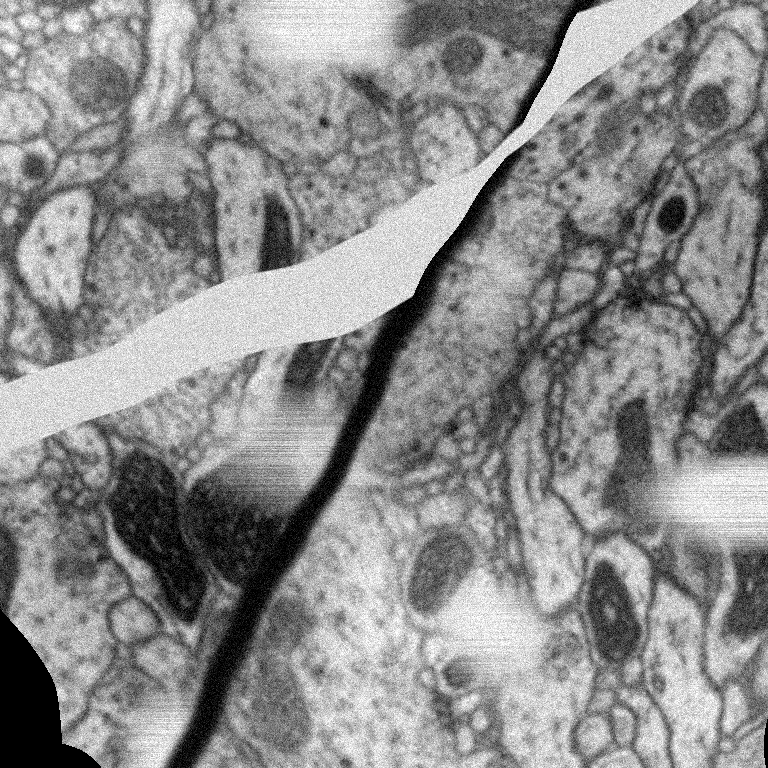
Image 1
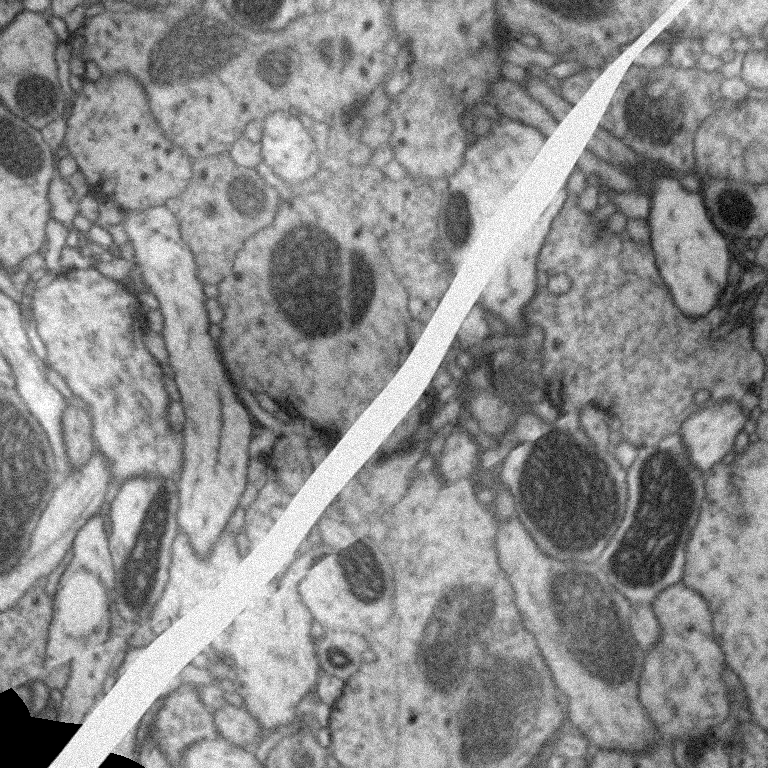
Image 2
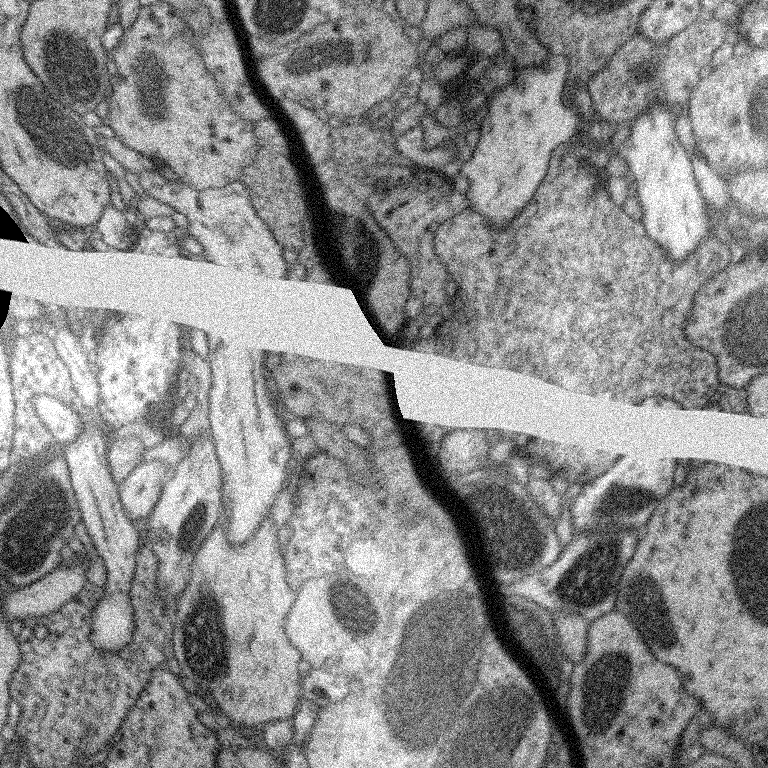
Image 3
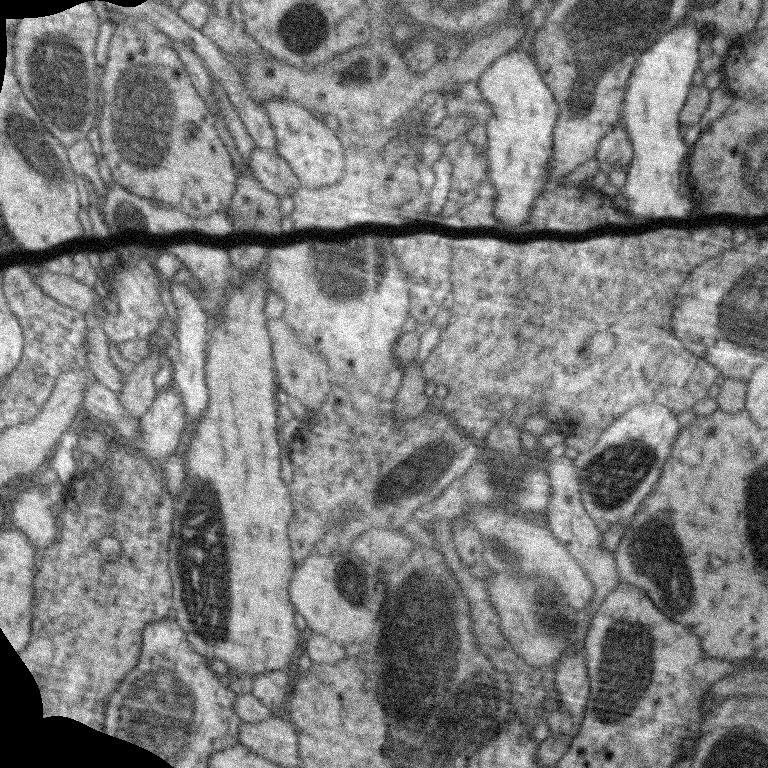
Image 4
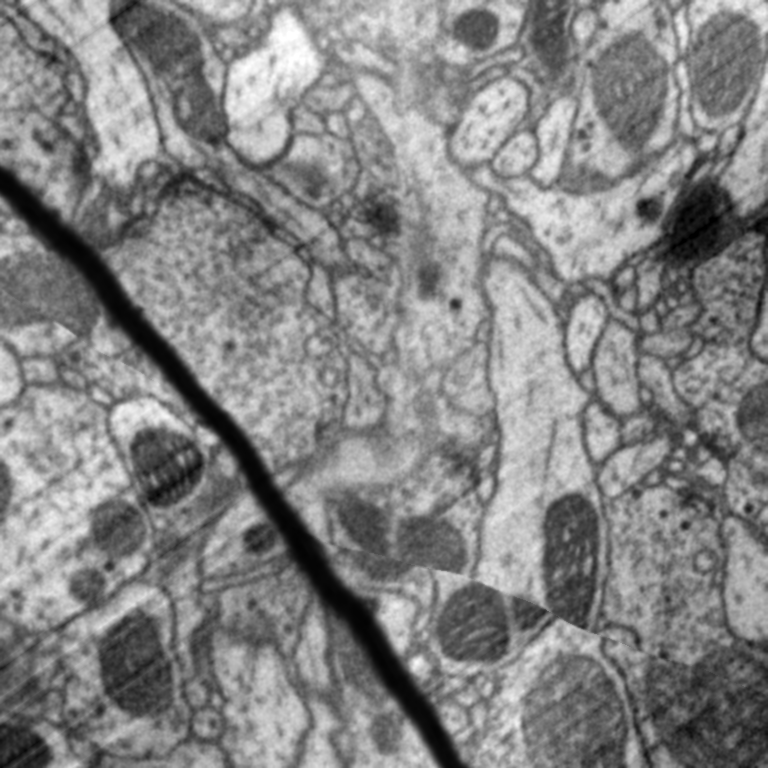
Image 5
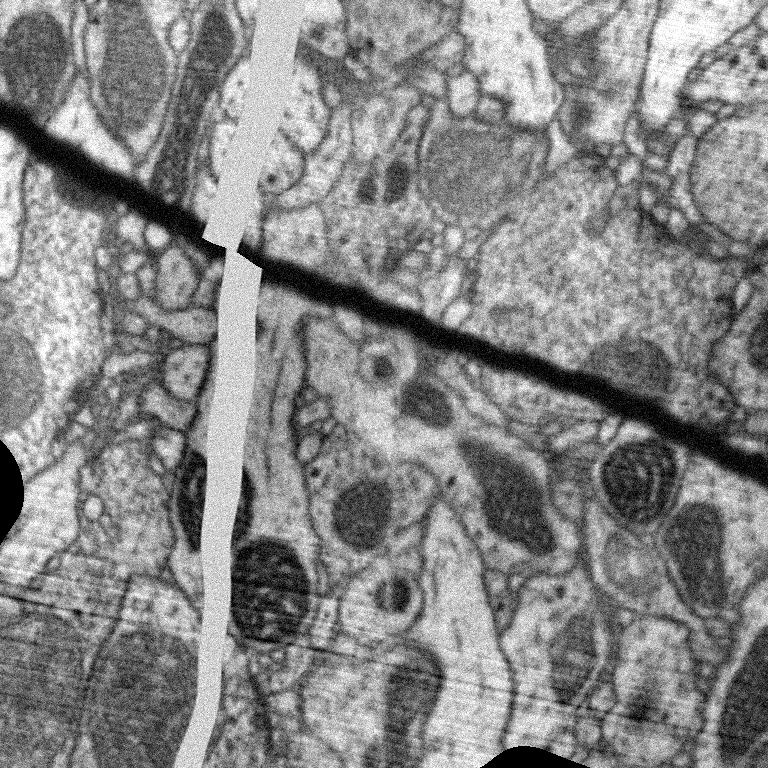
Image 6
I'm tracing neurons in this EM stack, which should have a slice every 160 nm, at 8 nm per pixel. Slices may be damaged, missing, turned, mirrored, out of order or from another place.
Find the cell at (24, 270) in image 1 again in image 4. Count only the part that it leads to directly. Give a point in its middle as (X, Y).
(660, 88)

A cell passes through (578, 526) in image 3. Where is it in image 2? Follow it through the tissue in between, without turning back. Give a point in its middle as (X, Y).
(709, 435)

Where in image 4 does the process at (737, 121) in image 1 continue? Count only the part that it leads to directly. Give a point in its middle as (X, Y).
(54, 38)

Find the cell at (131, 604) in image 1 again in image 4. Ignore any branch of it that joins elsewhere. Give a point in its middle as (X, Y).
(648, 678)

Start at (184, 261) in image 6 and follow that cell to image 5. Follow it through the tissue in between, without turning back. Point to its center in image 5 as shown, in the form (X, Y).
(615, 360)

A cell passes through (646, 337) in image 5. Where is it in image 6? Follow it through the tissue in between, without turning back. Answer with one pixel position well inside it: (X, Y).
(195, 325)

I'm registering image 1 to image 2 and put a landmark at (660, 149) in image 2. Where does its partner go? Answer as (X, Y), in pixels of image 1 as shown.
(98, 123)

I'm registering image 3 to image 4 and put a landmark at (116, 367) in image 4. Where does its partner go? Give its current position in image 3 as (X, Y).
(122, 410)

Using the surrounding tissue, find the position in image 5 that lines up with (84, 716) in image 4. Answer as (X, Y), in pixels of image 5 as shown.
(650, 725)

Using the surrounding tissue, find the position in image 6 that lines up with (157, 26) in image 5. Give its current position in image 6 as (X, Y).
(630, 16)

